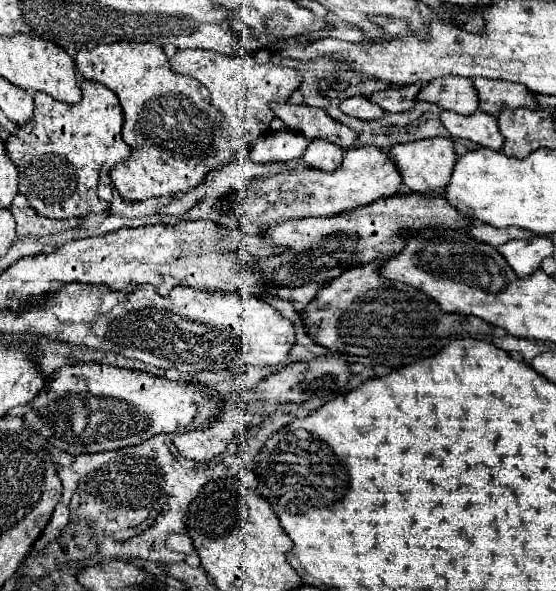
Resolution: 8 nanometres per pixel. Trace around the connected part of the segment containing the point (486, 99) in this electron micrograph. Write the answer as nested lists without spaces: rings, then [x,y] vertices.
[[[476,77],[474,87],[480,97],[480,109],[494,117],[500,113],[502,105],[508,105],[512,109],[516,109],[516,107],[536,109],[536,101],[532,99],[532,93],[524,85]]]

